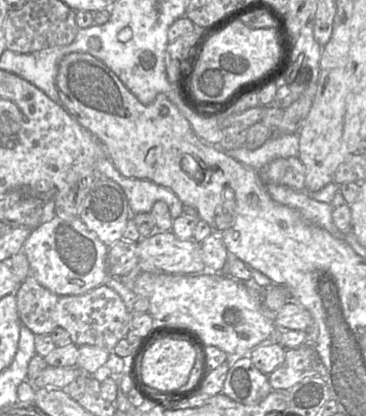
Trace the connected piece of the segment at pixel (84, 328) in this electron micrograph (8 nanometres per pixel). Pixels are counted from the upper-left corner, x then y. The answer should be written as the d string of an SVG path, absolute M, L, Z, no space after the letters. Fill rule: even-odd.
M30 274L11 294L15 294L21 324L35 335L50 335L56 327L62 327L78 347L93 345L113 351L131 329L132 314L119 294L104 284L82 295L57 295Z

